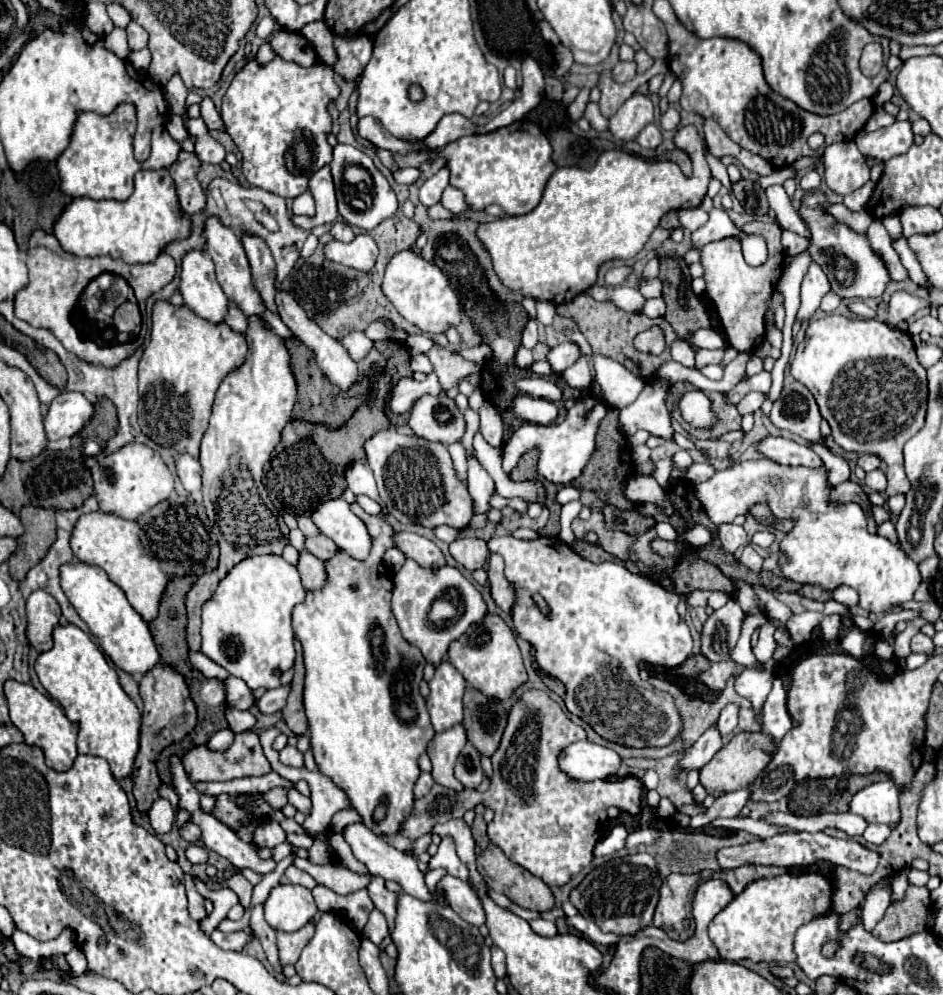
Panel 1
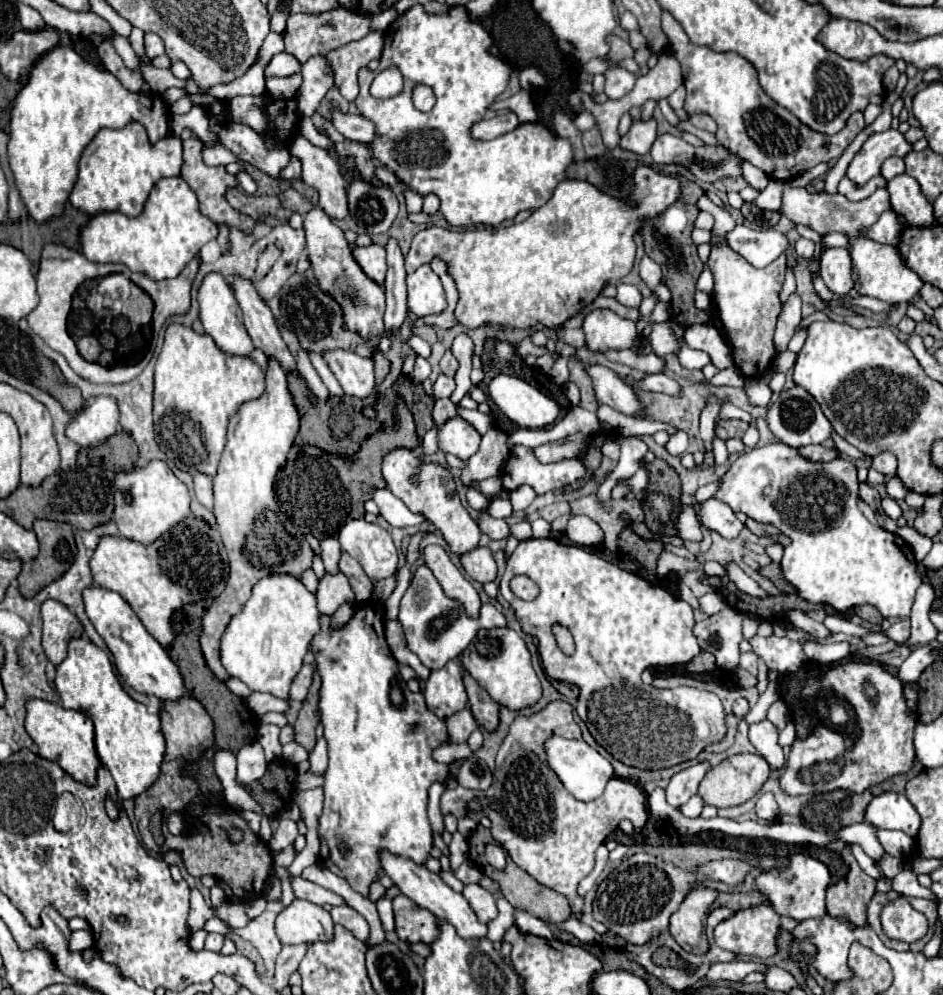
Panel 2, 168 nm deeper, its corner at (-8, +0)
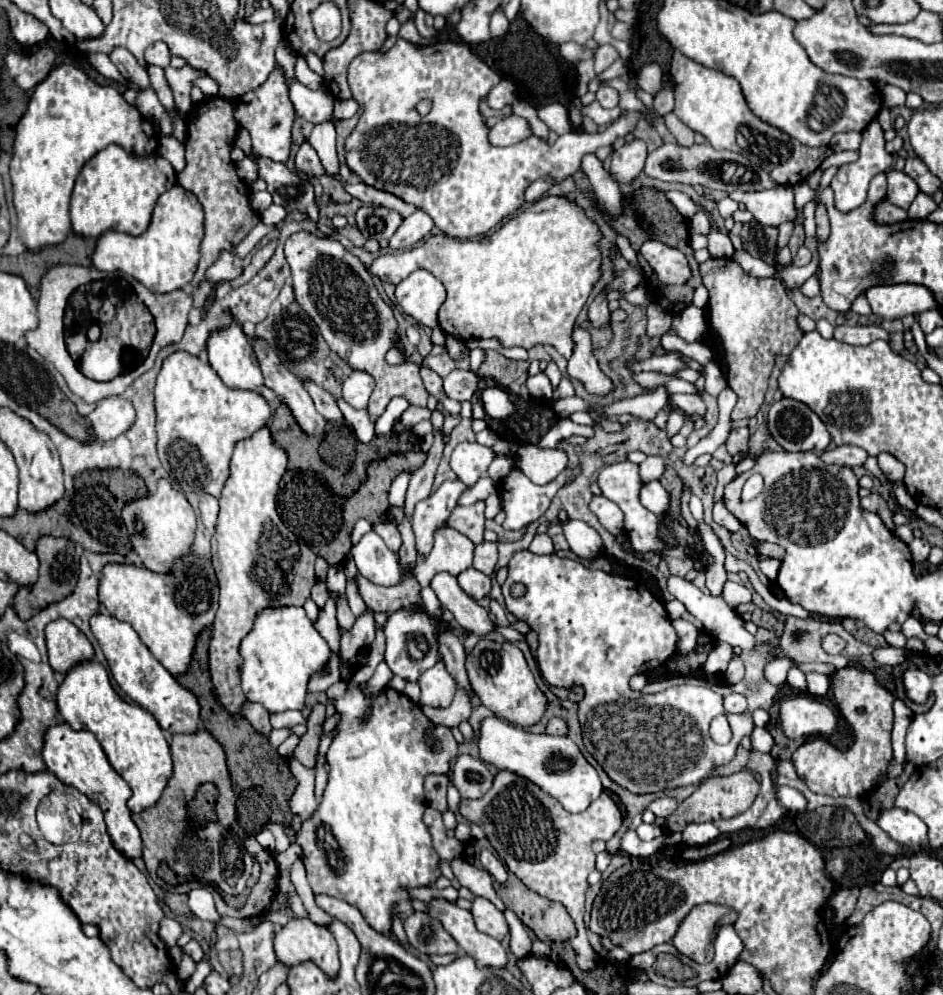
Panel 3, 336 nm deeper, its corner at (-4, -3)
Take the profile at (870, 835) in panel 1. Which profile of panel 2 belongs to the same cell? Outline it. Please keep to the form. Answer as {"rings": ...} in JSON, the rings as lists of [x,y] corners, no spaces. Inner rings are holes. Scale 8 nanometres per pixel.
{"rings":[[[860,822],[858,826],[846,826],[846,830],[838,830],[834,834],[848,844],[860,844],[872,860],[880,860],[884,856],[884,848],[876,840],[876,828],[868,822]]]}

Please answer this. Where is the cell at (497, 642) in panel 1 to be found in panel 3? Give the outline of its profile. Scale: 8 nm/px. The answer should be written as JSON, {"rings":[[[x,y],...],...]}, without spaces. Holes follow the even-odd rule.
{"rings":[[[482,639],[466,657],[466,669],[468,679],[474,689],[474,693],[480,697],[480,703],[488,709],[492,709],[498,717],[514,723],[514,725],[534,725],[540,721],[544,709],[546,709],[546,697],[538,689],[534,675],[530,673],[526,659],[522,651],[510,643],[496,643],[490,639]]]}

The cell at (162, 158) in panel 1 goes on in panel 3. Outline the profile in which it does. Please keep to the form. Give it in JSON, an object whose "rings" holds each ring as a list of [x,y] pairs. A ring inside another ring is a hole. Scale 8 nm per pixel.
{"rings":[[[108,145],[82,167],[70,203],[72,229],[84,237],[98,237],[108,229],[140,235],[152,217],[156,199],[176,185],[174,167],[160,155],[126,153],[120,145]]]}

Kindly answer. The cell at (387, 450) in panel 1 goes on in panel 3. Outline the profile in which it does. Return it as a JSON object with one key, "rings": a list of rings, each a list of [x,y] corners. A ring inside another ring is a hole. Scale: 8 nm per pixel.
{"rings":[[[444,525],[434,533],[434,549],[426,559],[420,559],[416,567],[402,569],[402,577],[414,577],[420,587],[428,587],[434,573],[448,571],[450,575],[458,575],[464,569],[472,567],[474,543],[460,531]]]}

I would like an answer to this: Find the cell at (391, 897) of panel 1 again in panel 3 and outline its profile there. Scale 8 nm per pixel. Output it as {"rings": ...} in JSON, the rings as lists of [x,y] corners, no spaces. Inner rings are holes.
{"rings":[[[414,911],[402,923],[404,923],[406,935],[408,935],[408,943],[414,949],[418,949],[420,953],[444,955],[444,953],[456,953],[458,951],[458,945],[450,937],[450,933],[436,919],[432,919],[428,913]]]}

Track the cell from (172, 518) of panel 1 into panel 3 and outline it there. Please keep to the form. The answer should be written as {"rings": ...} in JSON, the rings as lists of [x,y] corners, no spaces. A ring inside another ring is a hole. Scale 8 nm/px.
{"rings":[[[190,551],[186,557],[174,561],[168,573],[154,573],[138,565],[108,563],[102,569],[98,595],[104,611],[130,623],[152,655],[178,677],[190,665],[198,631],[214,621],[218,609],[218,579],[212,561]]]}

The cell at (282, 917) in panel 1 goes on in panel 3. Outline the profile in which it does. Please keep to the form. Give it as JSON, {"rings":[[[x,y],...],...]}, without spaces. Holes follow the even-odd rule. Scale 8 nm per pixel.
{"rings":[[[292,917],[284,927],[276,929],[274,951],[284,965],[296,965],[310,959],[328,975],[336,975],[340,967],[334,935],[326,925],[316,925],[310,919]]]}

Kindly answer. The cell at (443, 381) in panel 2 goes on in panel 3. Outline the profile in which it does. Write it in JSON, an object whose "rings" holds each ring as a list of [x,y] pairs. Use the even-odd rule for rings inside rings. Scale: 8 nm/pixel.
{"rings":[[[452,371],[444,379],[444,393],[456,401],[468,401],[478,387],[478,375],[472,371]]]}

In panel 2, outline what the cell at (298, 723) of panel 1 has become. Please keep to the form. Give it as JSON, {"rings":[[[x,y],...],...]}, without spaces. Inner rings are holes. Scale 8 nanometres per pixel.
{"rings":[[[314,674],[314,682],[310,686],[310,692],[308,692],[306,700],[304,700],[300,716],[298,716],[296,724],[294,724],[296,742],[300,746],[304,746],[308,752],[312,752],[312,748],[316,744],[314,730],[316,730],[316,726],[320,722],[320,712],[318,712],[318,700],[320,700],[320,696],[318,696],[318,692],[320,692],[320,676]]]}

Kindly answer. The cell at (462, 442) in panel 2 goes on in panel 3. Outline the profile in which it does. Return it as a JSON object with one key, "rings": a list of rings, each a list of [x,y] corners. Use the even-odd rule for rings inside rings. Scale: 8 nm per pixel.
{"rings":[[[462,441],[452,451],[450,467],[466,485],[474,485],[486,473],[494,457],[496,453],[492,447],[484,447],[476,441]]]}

